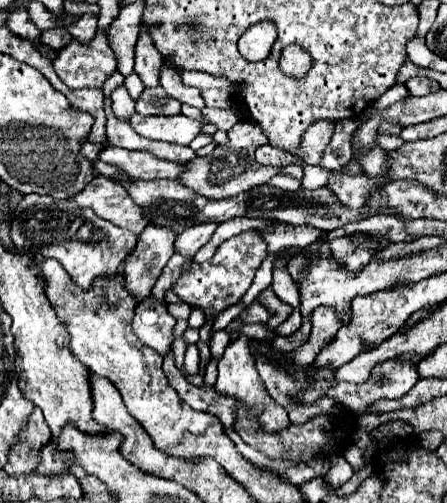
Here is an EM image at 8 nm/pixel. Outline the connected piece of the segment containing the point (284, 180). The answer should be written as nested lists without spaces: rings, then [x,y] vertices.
[[[274,176],[270,182],[266,182],[266,186],[274,186],[274,188],[284,188],[284,190],[298,190],[300,188],[300,180],[294,180],[290,176]]]

